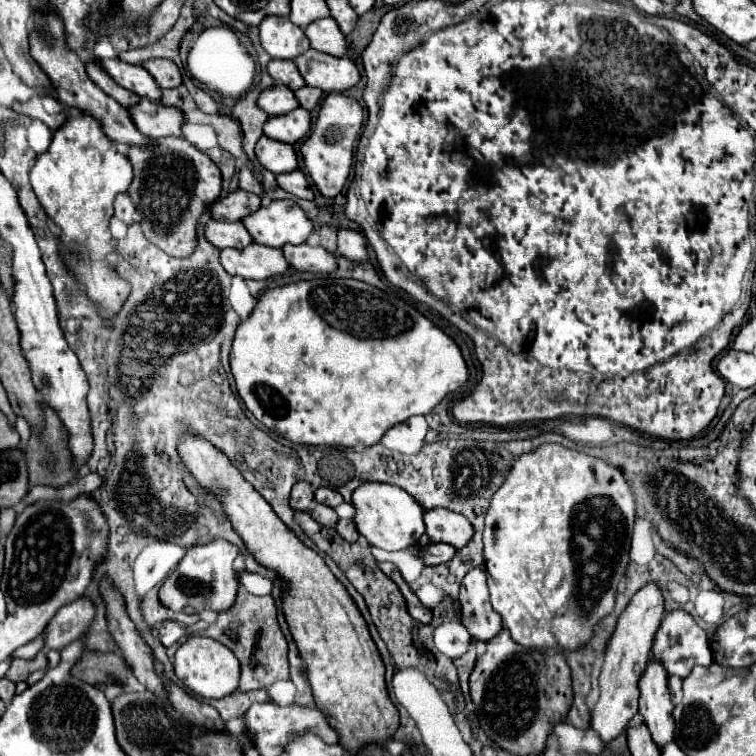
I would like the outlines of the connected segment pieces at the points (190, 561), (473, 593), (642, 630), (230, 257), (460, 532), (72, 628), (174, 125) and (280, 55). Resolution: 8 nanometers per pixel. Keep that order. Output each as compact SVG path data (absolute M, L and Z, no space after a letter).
M215 539L207 545L191 547L177 565L177 569L167 577L167 581L159 589L161 603L171 611L183 611L183 613L201 613L205 609L221 613L231 609L239 589L239 577L233 567L237 555L239 547L225 539Z
M475 567L465 575L457 601L461 623L475 641L487 643L503 629L501 617L491 609L489 603L483 567Z
M655 583L645 585L641 591L635 593L629 607L621 613L619 623L615 627L615 633L605 649L605 659L599 675L599 701L591 709L591 723L589 727L601 737L603 743L613 741L633 719L637 713L637 701L639 701L639 679L643 671L647 669L651 643L655 637L655 631L659 629L659 623L665 615L663 609L663 597L661 589Z
M257 243L245 249L223 249L219 261L229 275L239 275L243 279L267 279L289 269L281 249Z
M433 507L425 511L425 535L431 543L449 543L455 549L461 549L469 543L473 535L471 523L455 511L443 507Z
M85 597L61 607L49 621L47 629L43 631L45 649L61 649L79 639L81 633L89 627L93 611L95 611L93 603Z
M141 99L137 105L129 107L131 121L147 137L179 137L183 115L175 107L155 105L149 99Z
M265 17L259 25L259 39L273 59L295 59L309 49L303 29L285 17Z

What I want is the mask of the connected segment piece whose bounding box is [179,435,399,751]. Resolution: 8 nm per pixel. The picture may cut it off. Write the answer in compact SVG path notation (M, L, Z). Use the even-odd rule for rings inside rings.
M191 435L179 443L179 455L193 477L219 495L233 529L241 535L255 559L275 569L289 583L283 593L285 619L301 659L307 665L307 679L313 689L315 705L323 709L331 725L337 727L341 745L349 751L359 751L369 743L385 745L399 727L399 713L385 687L385 667L379 651L347 589L335 579L325 561L305 547L275 515L271 505L253 491L251 483L239 477L239 471L235 471L223 453L215 451L205 439L195 439Z

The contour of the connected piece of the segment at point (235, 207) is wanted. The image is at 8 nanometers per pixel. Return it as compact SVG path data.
M233 191L223 199L217 199L213 205L209 205L209 213L215 221L241 221L245 215L257 211L261 205L261 199L247 191Z

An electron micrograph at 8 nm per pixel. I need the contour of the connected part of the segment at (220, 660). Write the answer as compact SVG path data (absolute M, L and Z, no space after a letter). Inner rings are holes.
M189 637L175 653L175 673L181 683L203 699L223 699L239 687L239 661L227 647L207 637Z

